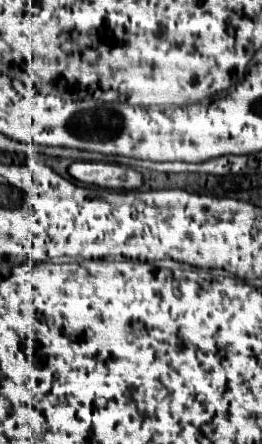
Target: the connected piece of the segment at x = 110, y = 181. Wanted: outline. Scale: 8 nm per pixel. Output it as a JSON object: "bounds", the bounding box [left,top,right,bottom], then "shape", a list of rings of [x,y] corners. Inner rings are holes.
{"bounds":[69,161,143,191],"shape":[[[75,161],[69,167],[69,175],[85,185],[97,185],[103,189],[115,191],[131,191],[139,189],[143,177],[137,169],[123,167],[123,165],[109,165],[109,163],[89,163],[89,161]]]}

